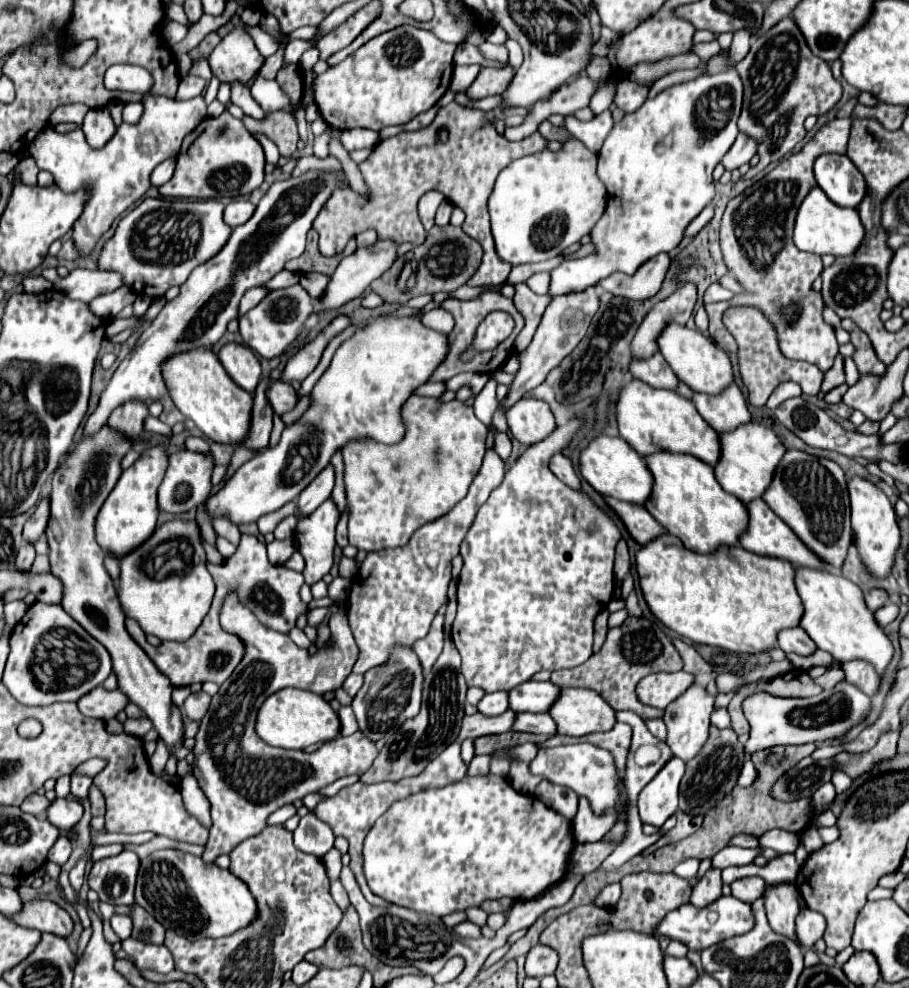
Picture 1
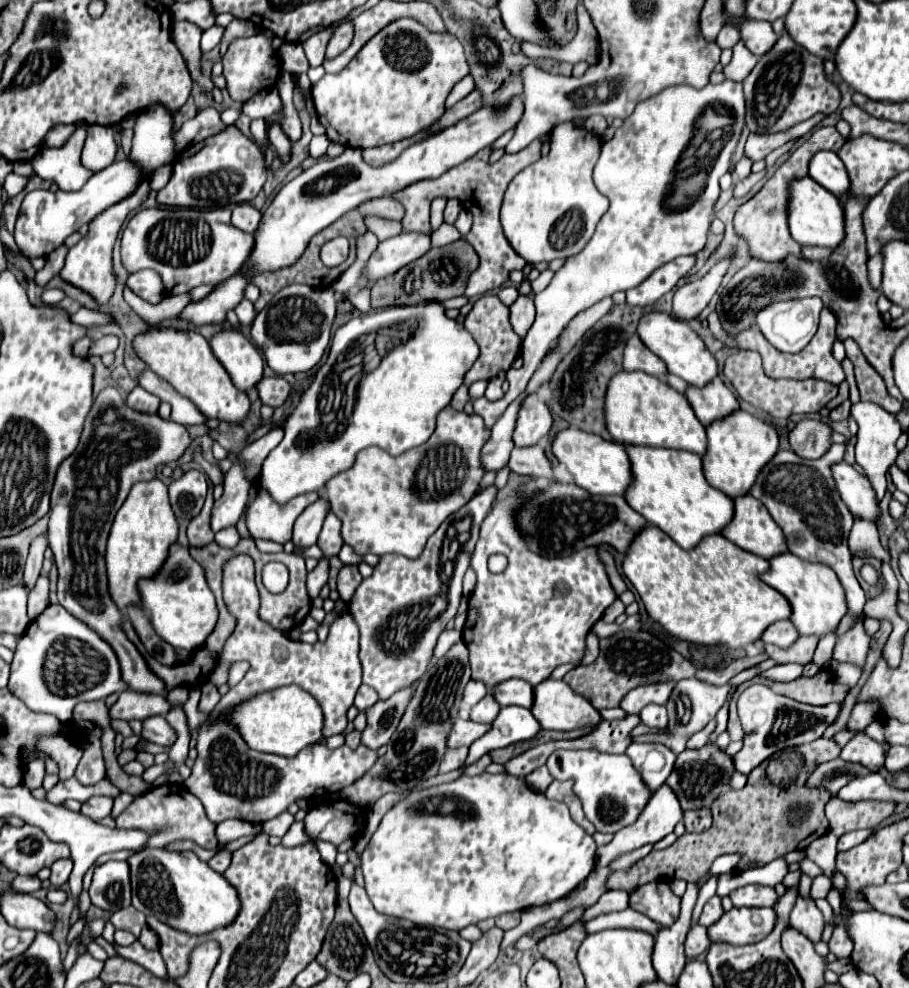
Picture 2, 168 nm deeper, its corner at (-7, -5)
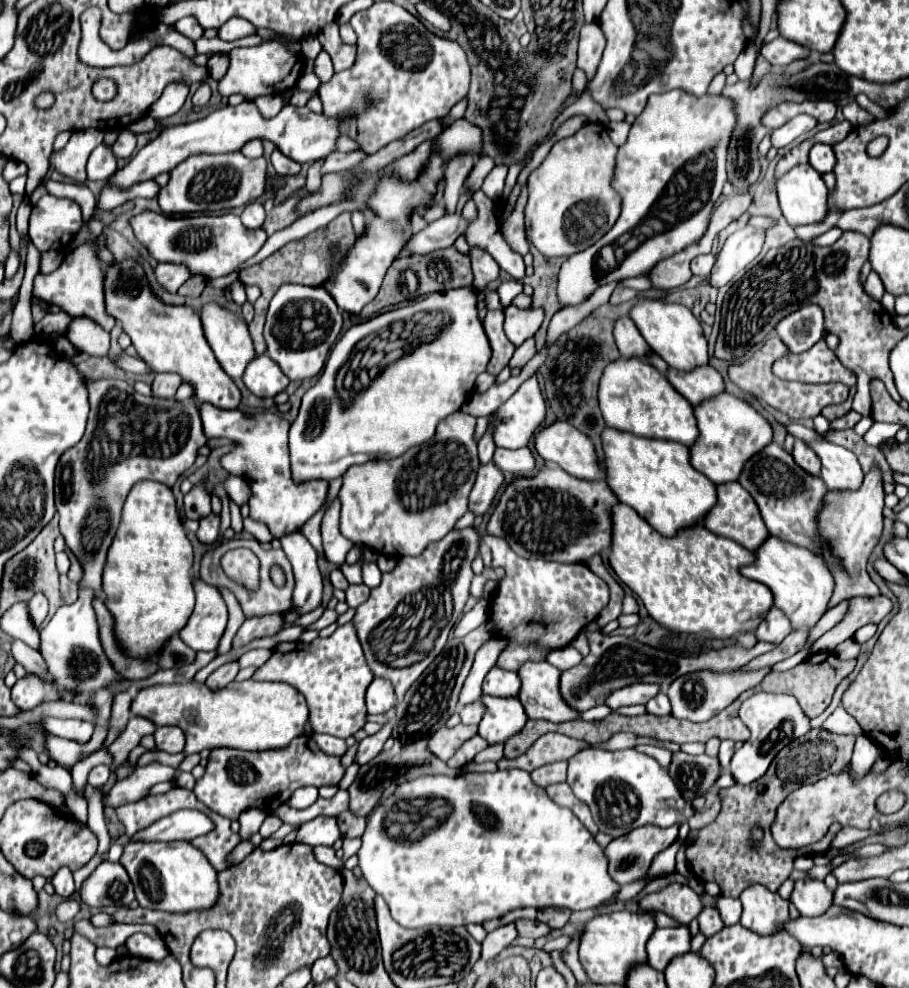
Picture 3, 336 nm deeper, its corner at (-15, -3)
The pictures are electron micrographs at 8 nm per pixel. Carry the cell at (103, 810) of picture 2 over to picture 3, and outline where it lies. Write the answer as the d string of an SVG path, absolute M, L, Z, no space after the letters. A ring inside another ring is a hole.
M150 762L146 766L136 766L126 778L118 780L110 794L104 798L104 806L118 808L120 804L138 802L150 794L150 788L158 782L170 782L176 778L176 770L158 762Z

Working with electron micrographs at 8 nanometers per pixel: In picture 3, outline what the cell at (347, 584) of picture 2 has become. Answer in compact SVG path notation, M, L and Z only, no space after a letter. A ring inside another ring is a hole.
M360 584L360 586L350 586L346 590L346 604L350 608L358 608L370 594L370 588L366 584Z

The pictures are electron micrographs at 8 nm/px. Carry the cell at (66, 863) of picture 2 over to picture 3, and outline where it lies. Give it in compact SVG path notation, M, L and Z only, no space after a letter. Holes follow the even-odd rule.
M66 866L60 868L60 870L52 876L50 882L52 882L52 886L54 886L54 892L56 892L58 896L62 896L62 898L70 898L70 896L76 892L72 872L70 872Z

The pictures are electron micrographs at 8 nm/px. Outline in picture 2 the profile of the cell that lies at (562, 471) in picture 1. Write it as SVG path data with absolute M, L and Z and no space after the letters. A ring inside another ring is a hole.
M530 446L530 448L514 448L510 456L510 470L522 476L532 478L544 478L550 484L554 482L552 474L552 462L548 460L542 446Z

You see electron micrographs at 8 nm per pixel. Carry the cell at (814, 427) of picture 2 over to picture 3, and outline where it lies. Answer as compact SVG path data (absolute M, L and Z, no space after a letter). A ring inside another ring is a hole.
M796 440L792 458L794 458L794 462L796 462L802 470L806 470L806 472L812 474L812 476L818 476L818 468L820 468L818 456L816 456L812 450L808 450L808 446L806 446L804 440Z

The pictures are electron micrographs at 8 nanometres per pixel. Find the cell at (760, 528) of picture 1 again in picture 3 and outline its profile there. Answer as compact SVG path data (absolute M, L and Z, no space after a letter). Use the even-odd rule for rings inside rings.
M738 482L718 484L716 494L718 494L716 506L704 516L704 522L700 522L700 524L704 524L710 532L714 532L718 536L726 536L726 538L738 542L740 546L744 546L746 550L754 552L760 546L760 542L764 542L764 538L768 538L768 530L762 522L762 516L760 516L756 502L742 486L738 486Z

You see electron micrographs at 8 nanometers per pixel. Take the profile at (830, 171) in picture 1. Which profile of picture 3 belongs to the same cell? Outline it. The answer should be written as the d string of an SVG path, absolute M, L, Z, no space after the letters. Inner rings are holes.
M816 144L816 146L812 146L812 150L810 150L810 164L812 164L812 168L818 170L820 174L832 172L832 168L834 168L834 164L836 164L832 146L826 146L826 144Z

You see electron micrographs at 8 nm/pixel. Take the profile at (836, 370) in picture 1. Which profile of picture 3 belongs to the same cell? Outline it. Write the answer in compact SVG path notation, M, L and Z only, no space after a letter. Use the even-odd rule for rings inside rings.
M852 386L849 390L849 396L845 402L839 405L830 405L825 407L822 410L822 414L826 417L830 422L834 421L837 418L842 417L847 412L849 412L852 408L853 397L856 393L856 387Z

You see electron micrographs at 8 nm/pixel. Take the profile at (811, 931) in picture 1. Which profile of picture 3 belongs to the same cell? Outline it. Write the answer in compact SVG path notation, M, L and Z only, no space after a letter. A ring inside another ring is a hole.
M796 880L790 902L798 908L800 916L822 916L832 904L832 892L822 880Z

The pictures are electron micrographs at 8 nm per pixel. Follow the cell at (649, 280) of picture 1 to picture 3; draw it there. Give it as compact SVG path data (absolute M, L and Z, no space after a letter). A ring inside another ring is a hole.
M706 254L706 256L698 256L698 258L694 258L692 264L690 264L692 274L696 274L696 276L710 276L710 270L712 270L714 262L716 262L716 258L714 258L712 254Z

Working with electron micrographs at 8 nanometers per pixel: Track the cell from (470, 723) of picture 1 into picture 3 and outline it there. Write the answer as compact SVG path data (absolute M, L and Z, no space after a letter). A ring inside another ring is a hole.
M458 724L454 728L440 728L436 734L432 734L432 738L428 738L428 750L432 750L432 754L436 754L436 758L440 758L442 762L448 762L448 758L464 744L464 740L472 738L476 732L476 726L466 724Z

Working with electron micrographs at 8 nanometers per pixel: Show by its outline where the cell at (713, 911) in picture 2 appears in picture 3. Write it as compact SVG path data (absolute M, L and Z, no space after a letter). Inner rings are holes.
M706 906L700 914L698 914L698 926L700 926L700 932L710 938L714 936L716 932L720 932L724 928L722 920L720 920L720 914L716 912L716 908L712 906Z

